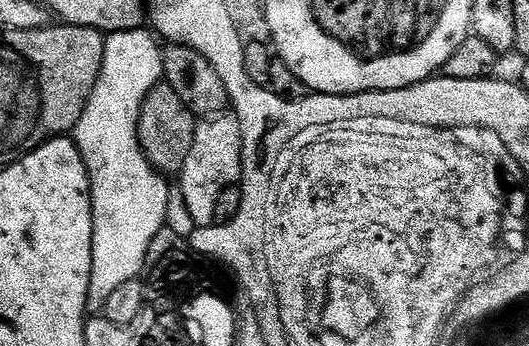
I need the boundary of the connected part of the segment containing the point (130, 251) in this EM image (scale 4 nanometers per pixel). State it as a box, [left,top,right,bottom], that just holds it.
[75,30,171,315]

